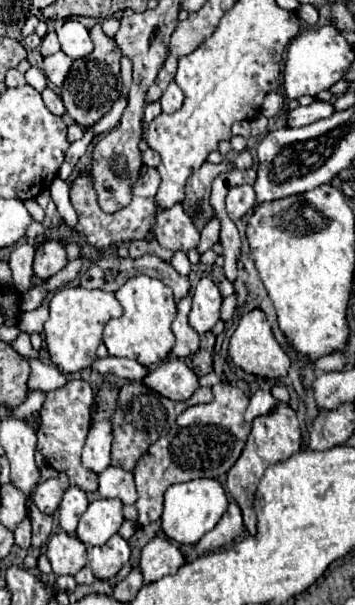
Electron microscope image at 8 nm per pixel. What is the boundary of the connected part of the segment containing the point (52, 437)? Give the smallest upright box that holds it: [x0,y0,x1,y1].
[38,379,98,493]

